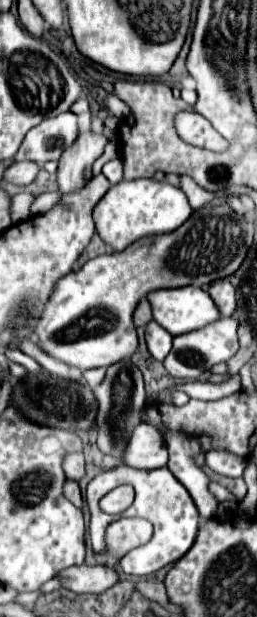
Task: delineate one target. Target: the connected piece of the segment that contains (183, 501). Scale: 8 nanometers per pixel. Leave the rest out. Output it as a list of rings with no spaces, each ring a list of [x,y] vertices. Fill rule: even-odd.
[[[120,467],[116,471],[104,471],[100,475],[116,475],[116,481],[120,485],[132,485],[136,491],[136,499],[120,515],[108,515],[108,513],[100,511],[100,507],[96,503],[96,477],[94,477],[92,485],[88,487],[88,507],[92,513],[92,521],[90,521],[92,541],[94,541],[94,529],[106,529],[112,521],[116,521],[120,517],[144,517],[154,525],[152,541],[148,541],[146,545],[140,545],[136,549],[130,549],[118,561],[120,571],[124,571],[128,575],[150,575],[150,573],[178,561],[192,547],[196,533],[198,533],[198,509],[196,509],[190,493],[186,491],[186,487],[180,481],[176,481],[176,477],[170,473],[168,467],[160,467],[160,469],[152,469],[152,471]]]

